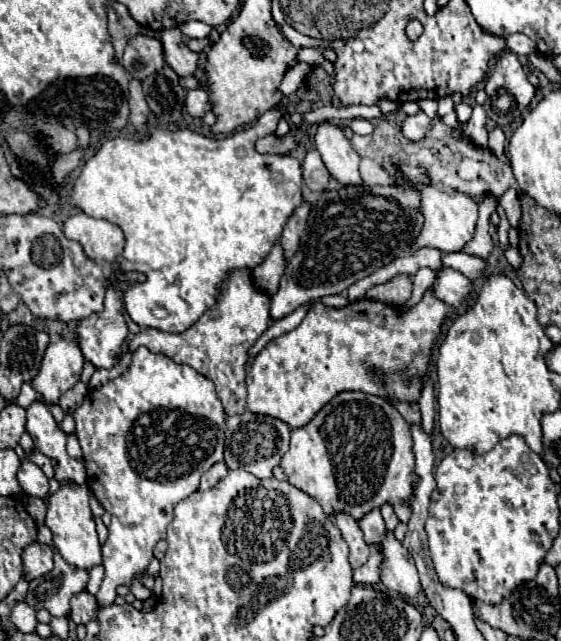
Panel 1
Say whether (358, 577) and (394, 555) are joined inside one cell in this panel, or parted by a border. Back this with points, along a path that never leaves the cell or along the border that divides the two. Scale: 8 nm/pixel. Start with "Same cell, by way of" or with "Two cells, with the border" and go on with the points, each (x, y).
Two cells, with the border (379, 552), (380, 555), (382, 555), (383, 557), (381, 563), (380, 581)

